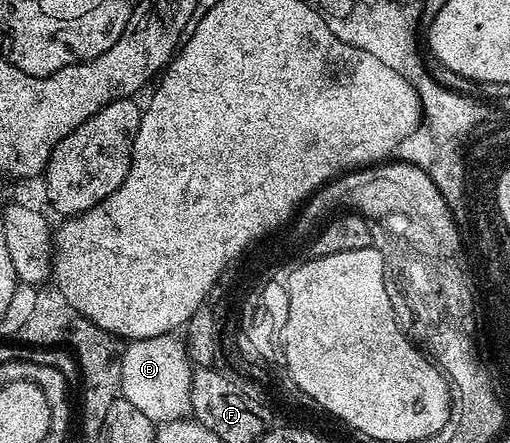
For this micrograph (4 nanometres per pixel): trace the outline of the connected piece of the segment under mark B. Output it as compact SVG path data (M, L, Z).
M167 334L153 336L145 340L130 341L126 344L127 349L125 347L120 356L122 363L120 394L127 402L133 403L137 411L144 412L145 417L157 425L182 420L190 414L191 410L191 387L194 370L184 340L177 338L176 334Z

